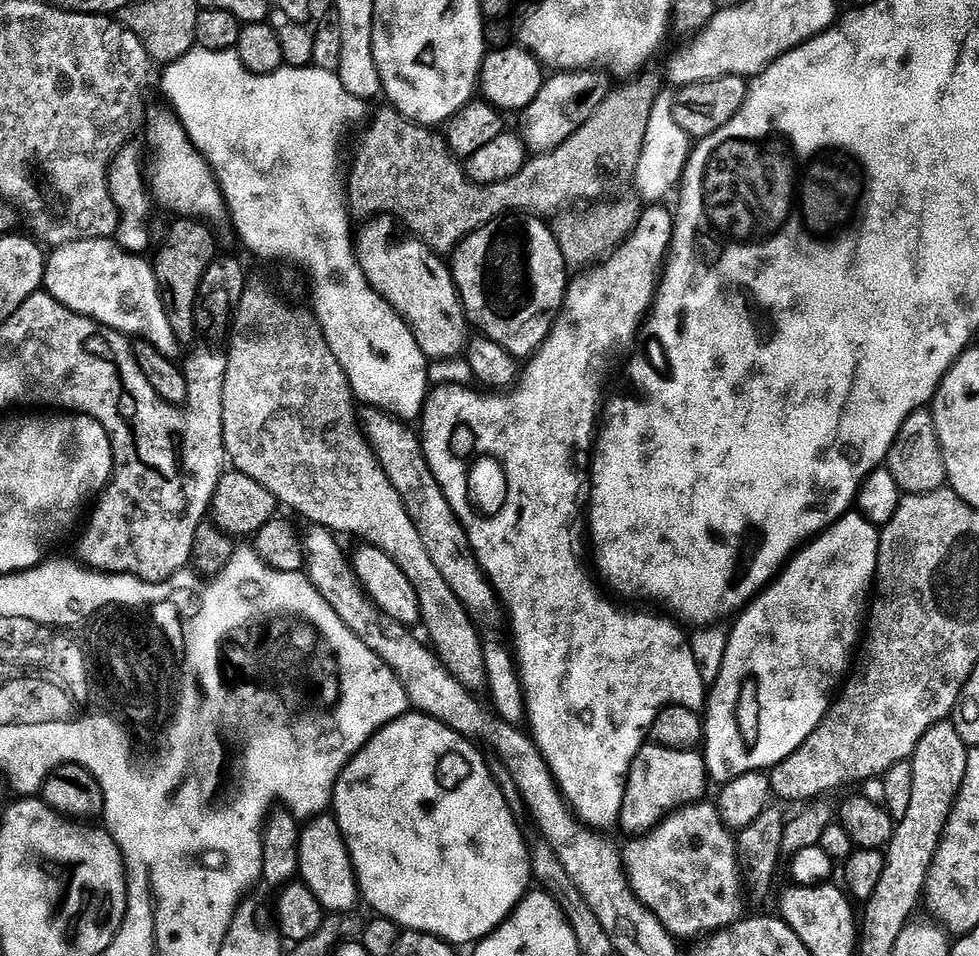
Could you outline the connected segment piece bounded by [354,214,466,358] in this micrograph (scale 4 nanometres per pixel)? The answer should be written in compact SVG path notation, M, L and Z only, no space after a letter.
M376 214L361 232L354 236L354 251L356 261L366 274L373 292L377 292L381 298L392 307L397 314L408 324L408 329L414 334L418 346L429 358L435 356L456 356L465 351L466 335L466 308L463 308L462 298L456 293L456 284L452 280L452 274L447 263L437 258L418 238L408 240L396 240L396 228L398 224L391 215Z

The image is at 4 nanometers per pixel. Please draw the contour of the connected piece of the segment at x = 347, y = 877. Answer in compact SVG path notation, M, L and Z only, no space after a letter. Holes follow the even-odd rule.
M320 814L309 819L300 833L299 879L318 898L318 902L332 914L348 914L361 899L356 886L356 871L352 869L352 859L340 835L340 825L335 815ZM308 824L308 825L307 825Z

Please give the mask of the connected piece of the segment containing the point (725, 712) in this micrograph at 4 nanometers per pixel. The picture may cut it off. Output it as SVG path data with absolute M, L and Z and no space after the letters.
M849 511L847 516L837 520L823 532L819 533L811 542L805 543L789 559L786 567L777 575L776 579L739 613L737 622L728 632L728 645L725 650L725 660L722 662L721 673L718 674L716 683L710 688L710 695L706 700L706 713L708 720L702 724L702 755L708 766L708 775L717 785L723 786L728 781L738 776L746 775L748 772L757 772L771 769L781 764L788 755L801 745L802 741L819 723L830 704L830 697L834 689L845 679L850 668L850 656L848 651L855 649L858 644L858 632L856 627L861 627L862 617L866 612L866 601L870 596L870 589L874 584L876 567L878 566L878 546L880 545L880 534L877 525L871 524L866 517L860 515L859 511Z

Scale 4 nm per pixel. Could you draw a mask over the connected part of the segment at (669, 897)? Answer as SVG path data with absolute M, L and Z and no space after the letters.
M701 802L681 808L660 821L660 825L651 832L629 839L628 845L623 845L624 872L628 876L630 886L636 897L664 923L664 929L673 937L694 936L698 932L711 934L736 923L736 875L740 868L736 865L738 848L734 836L721 821L717 805Z

